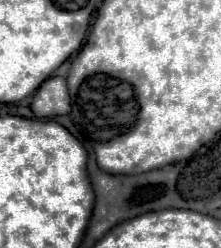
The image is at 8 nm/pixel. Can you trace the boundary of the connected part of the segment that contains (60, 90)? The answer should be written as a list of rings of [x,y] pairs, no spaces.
[[[64,77],[46,79],[34,95],[32,111],[38,119],[52,119],[70,113],[70,97]]]

